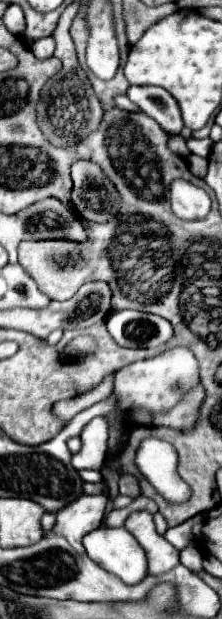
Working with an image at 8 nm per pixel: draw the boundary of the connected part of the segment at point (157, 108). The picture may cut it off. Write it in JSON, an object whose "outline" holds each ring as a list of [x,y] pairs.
{"outline":[[[130,86],[128,98],[140,106],[144,114],[154,118],[168,134],[180,134],[184,122],[174,96],[158,86]]]}

